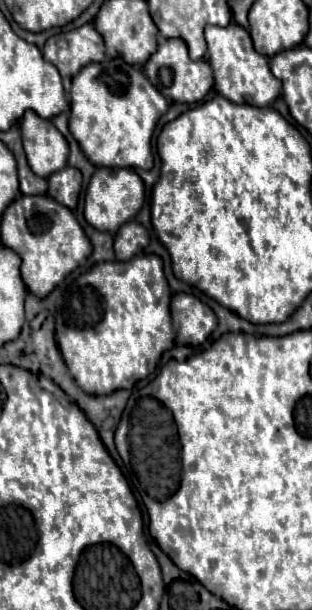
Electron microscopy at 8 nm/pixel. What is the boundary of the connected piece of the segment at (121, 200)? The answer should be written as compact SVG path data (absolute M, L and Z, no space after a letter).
M100 167L90 179L86 191L84 217L98 231L116 233L126 221L130 221L144 203L144 181L132 169L106 169Z

